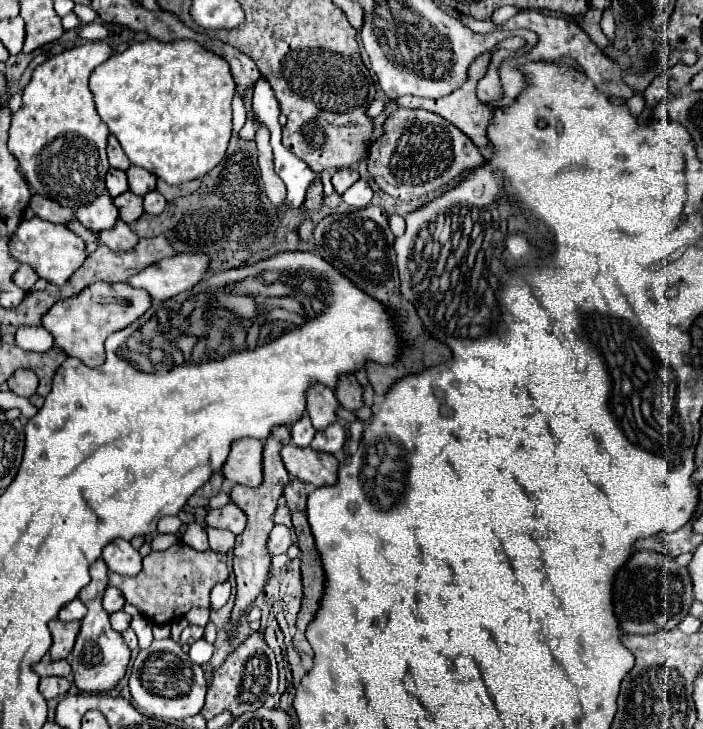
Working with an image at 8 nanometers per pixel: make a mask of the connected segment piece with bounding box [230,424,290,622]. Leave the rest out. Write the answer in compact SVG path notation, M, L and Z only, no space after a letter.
M284 424L272 428L270 436L264 442L264 458L262 458L264 482L258 488L236 484L232 488L232 492L230 492L232 502L238 504L246 512L246 516L248 516L246 530L240 536L236 536L236 546L234 546L234 574L236 574L236 588L238 588L238 592L236 592L236 606L232 610L232 620L234 622L264 592L264 586L266 586L268 568L270 568L270 552L266 548L266 540L268 540L270 530L274 528L272 516L274 516L274 510L276 510L278 500L282 496L284 484L288 484L288 480L290 480L288 470L284 468L282 458L280 458L280 450L286 444L290 444L290 428L286 428Z

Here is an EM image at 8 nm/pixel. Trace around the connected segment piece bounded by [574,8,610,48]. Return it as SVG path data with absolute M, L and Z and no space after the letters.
M590 8L586 14L582 16L574 16L574 20L584 28L584 32L592 38L592 42L598 46L598 48L606 48L610 44L610 40L604 36L602 28L600 28L600 20L602 20L602 14L598 14L594 8Z

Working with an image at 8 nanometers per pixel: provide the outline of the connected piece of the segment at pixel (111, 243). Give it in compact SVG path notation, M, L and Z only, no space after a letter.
M120 218L116 220L116 224L110 230L102 230L98 234L100 242L106 244L112 252L124 252L128 248L134 248L138 242L138 236L128 228L128 224L124 224Z

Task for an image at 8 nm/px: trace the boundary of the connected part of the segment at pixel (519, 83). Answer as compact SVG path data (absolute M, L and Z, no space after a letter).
M506 68L506 70L500 70L500 80L502 80L502 94L504 96L510 96L510 98L516 98L518 92L522 92L524 88L524 78L518 70L514 68Z

